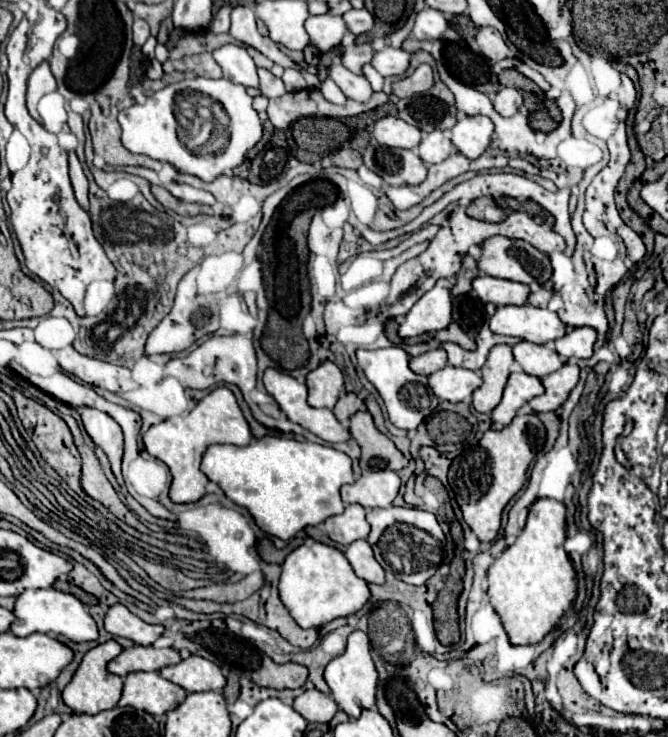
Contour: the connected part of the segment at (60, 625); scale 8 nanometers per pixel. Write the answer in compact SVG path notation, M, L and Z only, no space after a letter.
M54 588L24 590L16 598L14 616L16 616L16 622L10 626L10 630L16 636L28 636L34 632L42 632L42 634L62 634L76 644L98 640L98 626L96 626L94 618L90 616L88 608L76 596L54 590Z

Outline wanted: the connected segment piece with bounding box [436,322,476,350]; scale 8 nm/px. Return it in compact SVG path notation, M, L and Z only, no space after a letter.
M450 322L448 328L438 330L438 332L436 332L436 340L440 340L442 344L444 344L444 342L454 342L454 344L458 344L458 346L464 348L464 350L474 350L474 348L476 348L476 344L462 332L462 328L460 328L456 322Z

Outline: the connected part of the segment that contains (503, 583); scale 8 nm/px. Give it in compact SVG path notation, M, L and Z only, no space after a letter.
M550 498L534 502L519 535L510 548L499 538L485 551L496 561L488 571L486 596L500 616L512 644L536 644L562 620L576 598L576 572L562 546L566 540L564 504Z

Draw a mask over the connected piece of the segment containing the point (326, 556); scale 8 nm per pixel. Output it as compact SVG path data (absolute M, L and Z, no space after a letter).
M308 538L282 562L280 600L300 628L320 628L326 622L358 612L370 598L368 584L352 574L352 566L338 548Z

